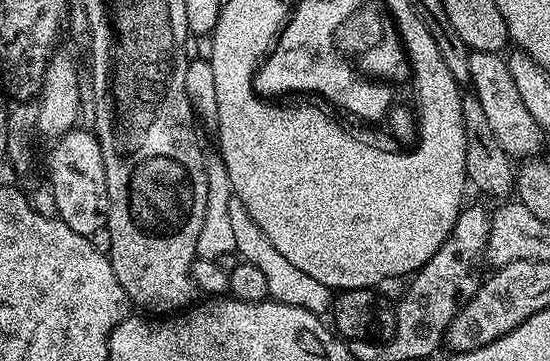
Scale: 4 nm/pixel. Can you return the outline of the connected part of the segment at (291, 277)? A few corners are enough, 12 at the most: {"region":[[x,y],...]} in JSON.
{"region":[[229,199],[238,256],[261,268],[270,298],[320,315],[333,291],[298,270]]}

